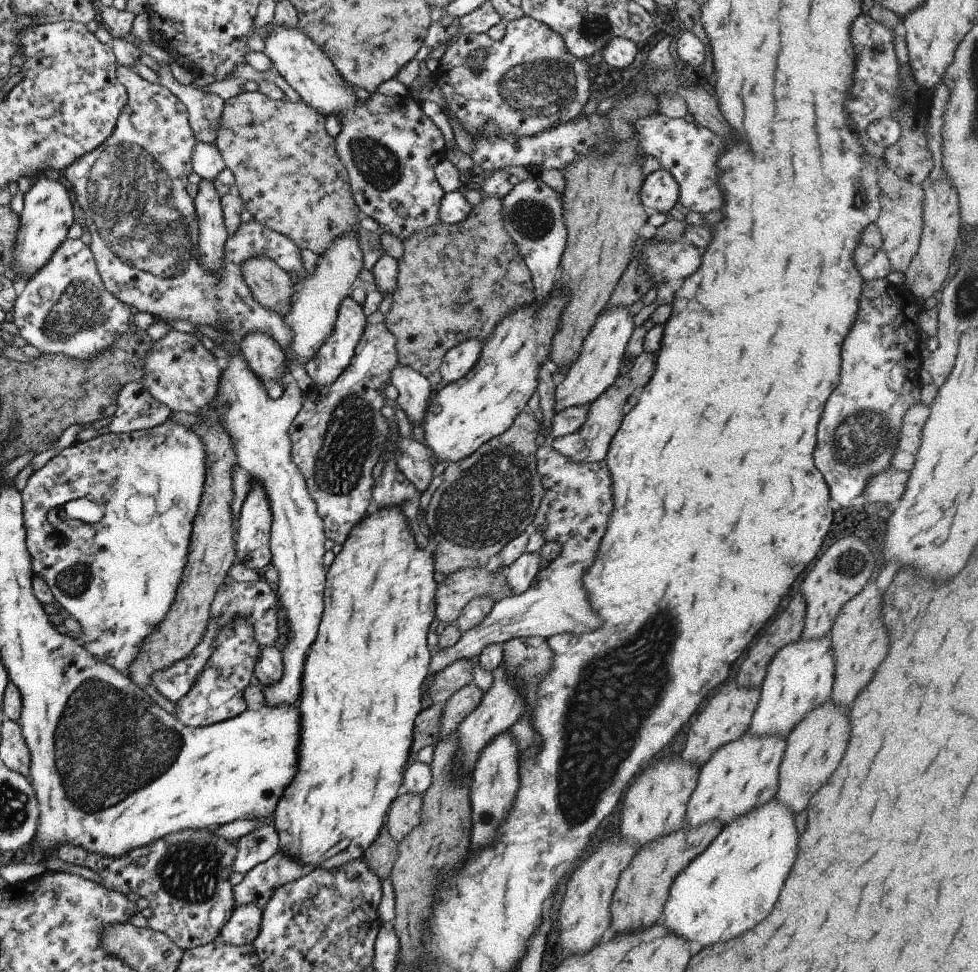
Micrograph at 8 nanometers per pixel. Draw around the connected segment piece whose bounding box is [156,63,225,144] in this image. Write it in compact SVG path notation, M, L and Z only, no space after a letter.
M157 64L159 65L156 73L158 84L167 88L185 106L194 140L201 144L214 144L225 101L218 93L201 92L194 85L178 84L172 78L166 64Z

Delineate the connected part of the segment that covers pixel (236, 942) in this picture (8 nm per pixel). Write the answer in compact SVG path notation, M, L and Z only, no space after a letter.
M253 904L233 908L229 920L220 929L222 942L237 947L250 944L258 934L260 912Z

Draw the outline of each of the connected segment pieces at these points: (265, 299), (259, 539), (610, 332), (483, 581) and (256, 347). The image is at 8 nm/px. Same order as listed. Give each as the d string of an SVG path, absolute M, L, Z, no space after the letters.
M249 258L241 264L243 280L252 298L265 310L283 316L289 310L294 283L288 274L269 258Z
M250 479L249 493L241 506L234 534L234 561L253 571L270 565L271 516L263 486Z
M609 308L597 316L590 332L582 343L582 350L567 372L557 381L554 391L554 414L568 407L593 403L607 390L623 369L622 357L631 336L633 314L625 308Z
M487 566L470 568L466 567L447 575L445 580L436 586L434 593L435 619L440 622L453 624L459 617L461 610L472 600L480 597L490 597L495 603L511 596L511 590L506 582L503 567L496 570L487 570Z
M254 331L239 340L238 348L248 368L264 385L269 397L281 396L287 379L285 356L267 333Z

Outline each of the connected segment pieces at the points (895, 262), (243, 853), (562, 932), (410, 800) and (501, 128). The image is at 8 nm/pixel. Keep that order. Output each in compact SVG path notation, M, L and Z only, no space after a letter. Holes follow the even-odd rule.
M881 166L877 172L877 186L879 186L879 214L875 226L881 236L879 248L885 252L891 264L891 272L905 272L912 256L918 252L918 242L923 230L923 190L921 184L913 184L901 180L894 172Z
M269 820L237 839L235 846L236 854L231 864L231 871L243 875L280 850L276 831Z
M613 836L613 838L608 838L607 842L603 842L591 856L581 860L575 872L569 876L561 910L557 914L561 948L567 950L569 956L587 954L607 930L610 924L607 906L610 906L621 872L629 865L636 852L637 848L633 842L623 843L619 836Z
M400 792L386 815L385 828L393 840L400 842L419 822L422 796Z
M521 16L505 24L505 34L496 42L485 33L463 34L444 48L443 55L437 62L437 68L429 78L440 91L444 100L443 111L447 122L454 118L465 133L471 138L483 136L503 136L503 138L535 136L543 130L555 128L561 122L576 118L589 100L589 76L586 60L577 59L565 48L561 36L549 29L549 26L530 18ZM484 49L485 55L479 69L472 69L466 63L470 53Z

